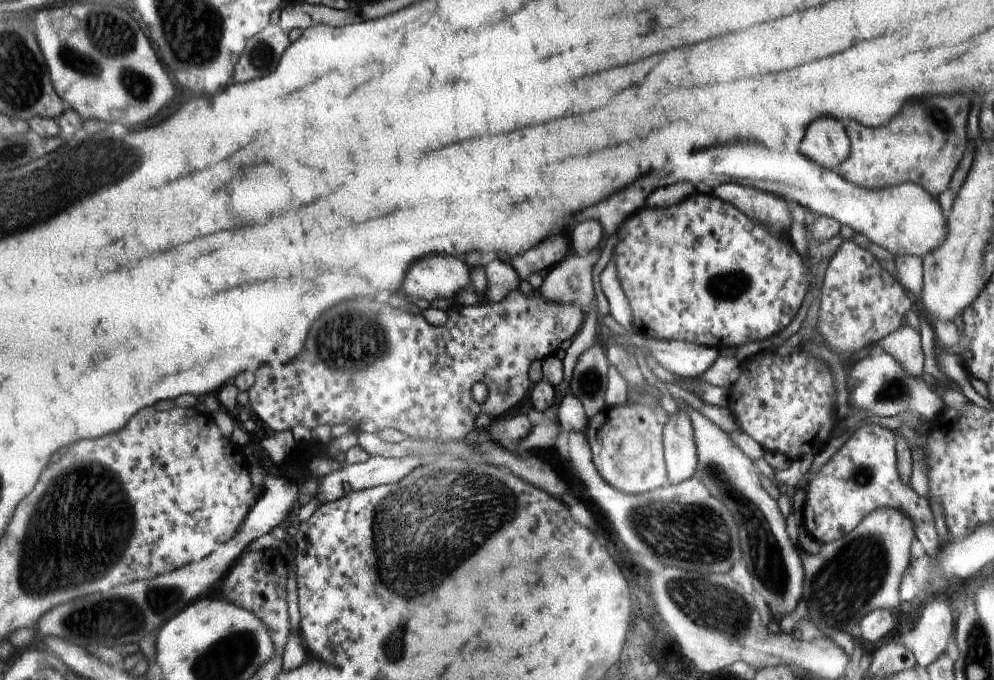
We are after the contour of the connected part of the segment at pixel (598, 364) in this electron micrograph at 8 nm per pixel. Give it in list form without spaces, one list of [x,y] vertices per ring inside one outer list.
[[[598,344],[582,352],[574,365],[568,392],[580,400],[588,418],[605,407],[607,374],[611,370],[606,352]]]

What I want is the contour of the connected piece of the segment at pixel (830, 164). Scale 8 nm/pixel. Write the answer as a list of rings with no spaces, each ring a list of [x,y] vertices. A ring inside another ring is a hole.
[[[822,116],[808,128],[808,136],[800,144],[800,152],[822,168],[836,171],[851,153],[850,137],[844,132],[840,120]]]

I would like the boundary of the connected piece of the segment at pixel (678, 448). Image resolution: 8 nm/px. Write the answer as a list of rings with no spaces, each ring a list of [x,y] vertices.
[[[679,410],[668,416],[668,482],[680,484],[696,472],[698,445],[687,412]]]

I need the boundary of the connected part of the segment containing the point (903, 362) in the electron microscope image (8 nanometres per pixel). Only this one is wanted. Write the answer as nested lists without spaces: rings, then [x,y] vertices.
[[[904,326],[892,332],[886,339],[880,340],[879,345],[886,350],[910,376],[922,375],[924,352],[920,343],[920,333],[912,326]]]

